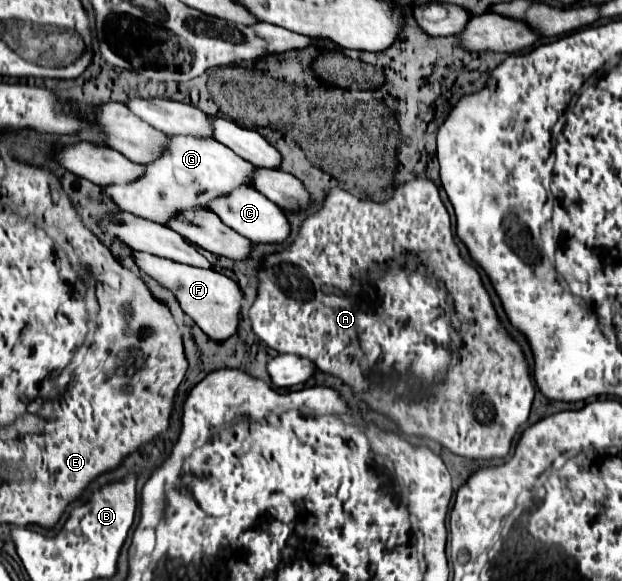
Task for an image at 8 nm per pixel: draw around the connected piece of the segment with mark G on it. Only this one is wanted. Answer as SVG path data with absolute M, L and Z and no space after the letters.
M167 135L167 145L159 153L157 161L145 165L145 173L131 181L129 185L101 185L113 203L131 211L139 217L151 219L155 223L165 225L167 219L183 213L189 207L203 207L213 197L225 195L239 185L249 185L249 177L253 173L253 165L239 155L235 155L229 147L217 143L211 137L173 137Z

